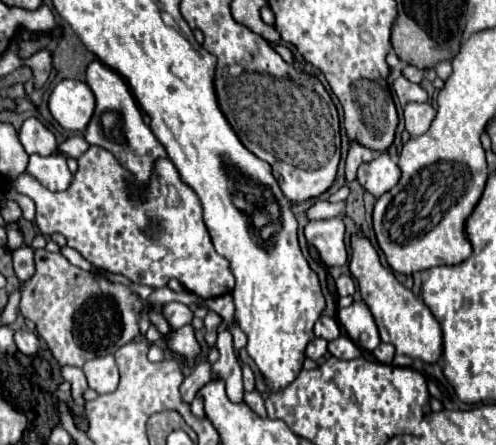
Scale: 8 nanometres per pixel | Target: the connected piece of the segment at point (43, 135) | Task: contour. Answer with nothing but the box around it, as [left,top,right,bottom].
[18,118,58,156]

